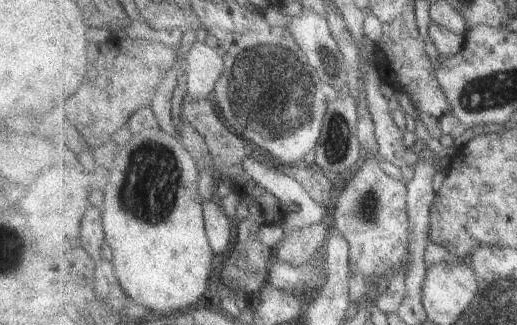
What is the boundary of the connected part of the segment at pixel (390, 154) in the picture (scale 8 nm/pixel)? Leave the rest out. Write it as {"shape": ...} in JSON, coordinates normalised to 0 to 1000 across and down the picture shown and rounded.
{"shape":[[[708,191],[708,289],[712,326],[725,378],[725,418],[731,431],[731,474],[735,486],[772,517],[781,511],[807,511],[814,492],[805,468],[797,468],[781,443],[781,409],[762,375],[754,332],[752,302],[739,277],[739,234],[731,228],[721,191]]]}

